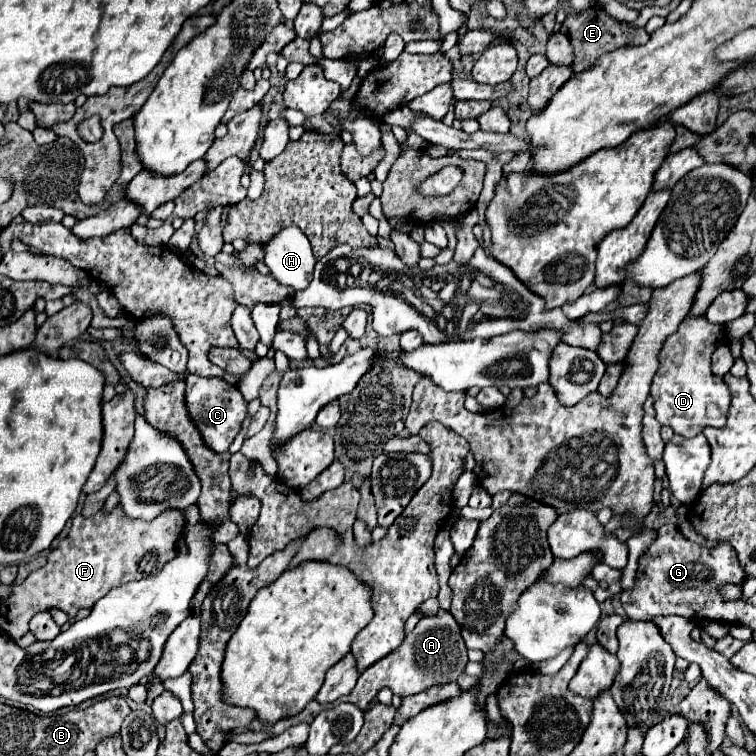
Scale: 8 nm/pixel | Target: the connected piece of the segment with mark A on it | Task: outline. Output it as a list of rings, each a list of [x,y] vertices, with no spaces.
[[[440,609],[432,617],[422,617],[414,631],[410,631],[404,639],[404,643],[386,655],[384,659],[376,661],[376,665],[368,667],[360,677],[352,693],[342,697],[342,703],[352,703],[358,709],[366,711],[368,705],[374,701],[380,689],[388,687],[394,695],[398,697],[410,697],[416,693],[422,693],[430,689],[432,685],[442,685],[442,683],[452,683],[458,679],[458,675],[464,671],[468,663],[468,651],[464,645],[464,639],[460,635],[460,625],[456,619]]]

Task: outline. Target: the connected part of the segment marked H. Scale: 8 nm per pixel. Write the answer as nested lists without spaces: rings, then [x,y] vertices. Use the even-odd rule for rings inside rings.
[[[296,227],[282,229],[272,241],[264,245],[264,263],[282,285],[290,285],[294,291],[306,289],[312,281],[316,259],[310,249],[310,241]]]

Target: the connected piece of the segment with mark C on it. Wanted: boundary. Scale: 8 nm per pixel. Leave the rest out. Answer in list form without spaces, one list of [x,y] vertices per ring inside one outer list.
[[[180,373],[176,379],[182,379],[186,383],[186,409],[190,415],[190,421],[200,431],[200,437],[206,447],[210,447],[214,453],[224,453],[232,445],[234,437],[238,435],[242,421],[246,417],[246,399],[238,391],[238,387],[228,385],[220,379],[206,379],[206,377],[192,377],[192,373]]]

